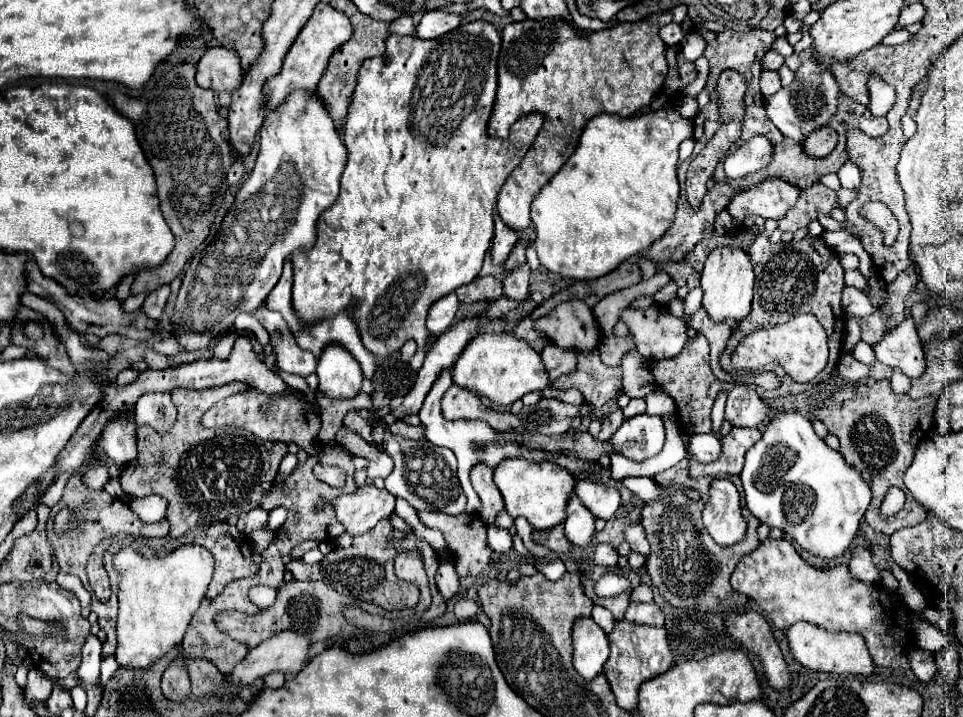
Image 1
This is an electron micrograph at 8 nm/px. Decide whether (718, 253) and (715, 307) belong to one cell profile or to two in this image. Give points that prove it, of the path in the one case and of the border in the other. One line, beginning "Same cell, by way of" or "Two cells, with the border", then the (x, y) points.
Same cell, by way of (716, 280)

